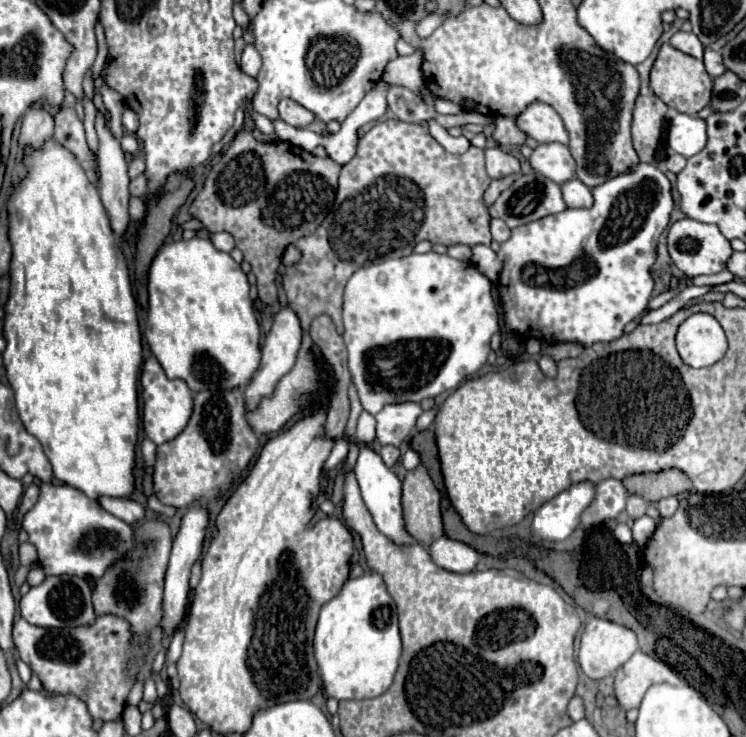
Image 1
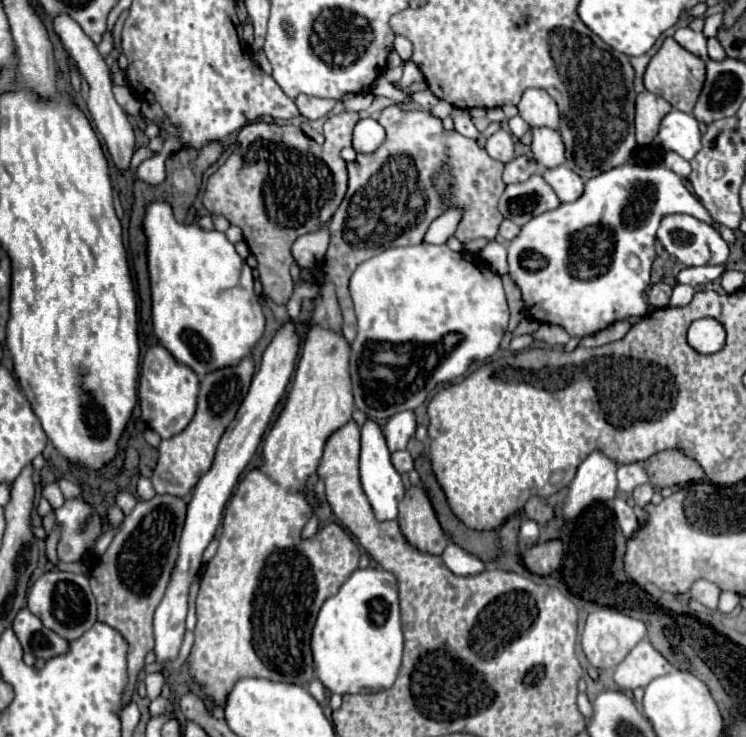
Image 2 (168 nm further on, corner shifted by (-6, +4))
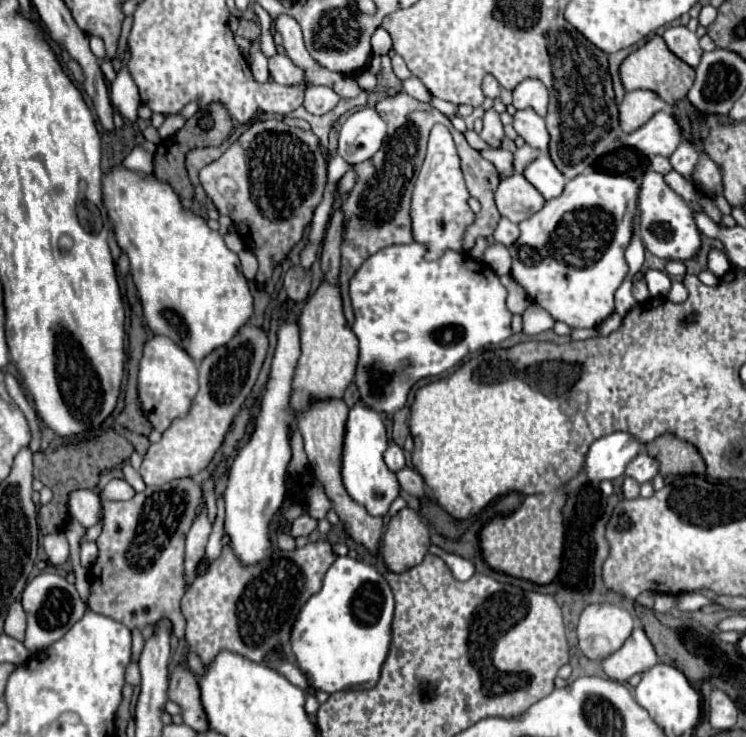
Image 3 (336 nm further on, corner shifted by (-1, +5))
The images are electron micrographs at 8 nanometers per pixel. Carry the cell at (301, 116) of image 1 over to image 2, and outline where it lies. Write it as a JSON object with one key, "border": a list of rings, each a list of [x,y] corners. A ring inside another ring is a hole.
{"border":[[[300,94],[294,102],[306,120],[318,120],[322,116],[328,116],[336,104],[336,100],[322,100],[322,98],[312,98],[304,94]]]}

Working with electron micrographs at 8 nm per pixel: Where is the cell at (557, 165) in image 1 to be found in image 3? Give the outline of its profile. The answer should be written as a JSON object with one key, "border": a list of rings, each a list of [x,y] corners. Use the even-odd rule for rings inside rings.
{"border":[[[519,109],[515,113],[513,127],[531,147],[537,147],[543,153],[547,153],[547,149],[549,149],[549,133],[547,133],[543,117],[539,117],[533,109]]]}

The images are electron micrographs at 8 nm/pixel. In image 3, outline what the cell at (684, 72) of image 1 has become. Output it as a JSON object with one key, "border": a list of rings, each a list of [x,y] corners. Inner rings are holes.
{"border":[[[659,35],[651,37],[645,45],[629,53],[619,65],[619,77],[621,77],[625,91],[649,89],[649,91],[655,91],[669,105],[677,103],[677,99],[683,99],[687,95],[689,87],[693,85],[693,75],[695,75],[695,69],[691,69],[687,63],[681,63],[681,59],[677,59],[665,47],[665,41]]]}

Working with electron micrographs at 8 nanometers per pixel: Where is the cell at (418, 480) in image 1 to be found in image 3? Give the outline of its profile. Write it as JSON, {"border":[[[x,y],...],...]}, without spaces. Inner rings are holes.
{"border":[[[401,509],[385,529],[381,543],[381,561],[391,573],[405,573],[419,565],[429,549],[429,527],[417,511]]]}

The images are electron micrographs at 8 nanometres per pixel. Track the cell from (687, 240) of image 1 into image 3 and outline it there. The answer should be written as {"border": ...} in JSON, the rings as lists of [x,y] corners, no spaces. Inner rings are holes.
{"border":[[[651,169],[643,175],[639,195],[637,195],[637,207],[639,207],[637,229],[647,251],[651,251],[661,259],[681,259],[681,261],[697,255],[701,247],[701,239],[699,239],[699,229],[695,225],[689,203],[683,197],[679,197],[663,181],[663,177]]]}

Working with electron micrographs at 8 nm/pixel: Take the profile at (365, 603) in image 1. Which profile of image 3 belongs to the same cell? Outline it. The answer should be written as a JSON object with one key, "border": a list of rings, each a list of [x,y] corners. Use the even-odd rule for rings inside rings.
{"border":[[[337,557],[327,569],[321,589],[299,609],[291,629],[291,649],[309,685],[325,693],[373,687],[389,653],[393,607],[391,587],[373,565]]]}

